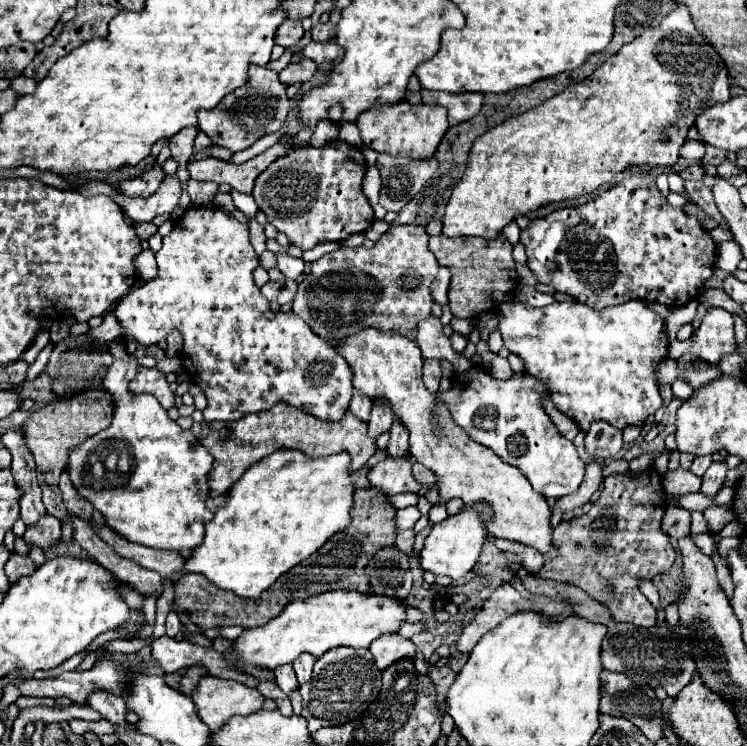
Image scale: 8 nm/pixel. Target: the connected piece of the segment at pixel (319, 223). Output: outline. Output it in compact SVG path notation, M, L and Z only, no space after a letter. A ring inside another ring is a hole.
M334 140L318 148L294 146L256 178L252 196L278 232L284 232L294 246L310 250L320 242L342 242L372 226L374 210L362 192L364 174L364 154L348 142Z

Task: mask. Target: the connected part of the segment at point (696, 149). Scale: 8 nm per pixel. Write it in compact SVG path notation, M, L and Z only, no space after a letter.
M686 140L680 148L680 156L690 162L700 162L706 154L706 144L702 140Z

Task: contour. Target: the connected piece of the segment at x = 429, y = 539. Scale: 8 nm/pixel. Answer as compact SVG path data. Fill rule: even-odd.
M478 502L476 506L466 506L462 512L448 516L438 524L432 524L432 530L426 536L424 548L420 552L422 568L430 570L432 574L450 576L452 580L466 576L478 562L480 550L488 540L488 524L492 522L492 518L494 518L492 506L488 502Z

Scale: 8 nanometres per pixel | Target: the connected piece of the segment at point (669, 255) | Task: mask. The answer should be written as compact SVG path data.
M634 172L582 206L560 208L544 218L534 218L522 230L520 242L526 248L526 264L538 282L550 284L558 292L566 292L596 310L634 298L680 308L698 296L704 282L712 276L716 262L716 244L708 232L696 216L688 216L684 210L668 204L650 172Z

